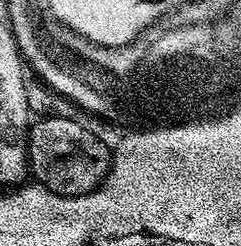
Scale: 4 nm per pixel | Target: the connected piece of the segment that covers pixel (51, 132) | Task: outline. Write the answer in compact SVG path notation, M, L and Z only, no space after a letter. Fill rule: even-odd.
M62 114L40 117L30 127L29 168L38 181L60 196L82 196L100 186L109 174L111 152L80 119L68 120Z

